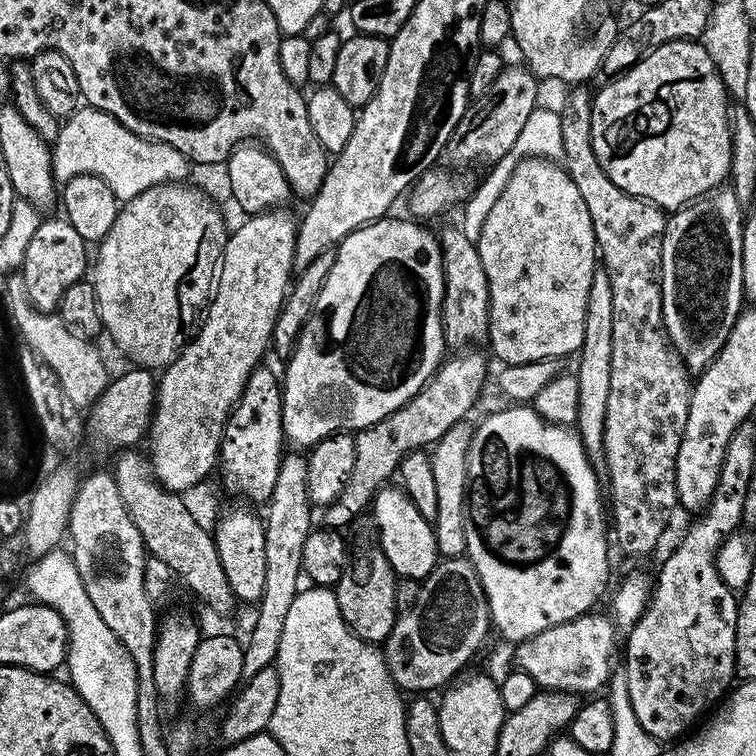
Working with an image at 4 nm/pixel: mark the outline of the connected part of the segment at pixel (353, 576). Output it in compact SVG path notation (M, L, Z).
M368 536L361 538L350 552L350 567L346 574L342 574L340 581L334 585L336 601L338 602L338 610L342 610L342 618L348 623L350 629L355 636L368 641L369 644L377 646L383 645L387 640L390 630L394 630L398 609L396 607L396 581L398 577L396 571L390 566L390 562L386 558L383 549L375 539L372 540Z

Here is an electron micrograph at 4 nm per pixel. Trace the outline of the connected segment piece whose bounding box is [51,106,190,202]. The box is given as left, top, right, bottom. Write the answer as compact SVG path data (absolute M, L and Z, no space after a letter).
M87 106L77 108L61 123L51 154L57 181L66 182L82 174L97 176L110 186L120 202L133 200L142 190L150 190L150 186L183 181L190 169L190 161L174 146L135 136L110 114Z

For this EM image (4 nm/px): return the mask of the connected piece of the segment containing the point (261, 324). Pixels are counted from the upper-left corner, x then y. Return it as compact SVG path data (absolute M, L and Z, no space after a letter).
M288 210L261 212L247 217L240 229L233 231L224 243L224 255L220 257L218 275L214 280L214 291L207 305L204 325L196 340L189 339L180 350L180 355L163 369L158 376L156 406L152 413L152 427L147 439L152 440L150 454L151 475L160 485L171 492L184 493L186 489L200 481L207 481L212 475L212 467L217 467L220 457L220 443L228 416L238 403L247 380L264 356L272 340L276 319L293 279L292 259L296 245L297 221L292 221Z

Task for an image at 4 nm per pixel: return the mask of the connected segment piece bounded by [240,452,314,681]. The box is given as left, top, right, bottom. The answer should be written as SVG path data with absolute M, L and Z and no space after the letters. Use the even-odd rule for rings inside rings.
M293 452L283 455L276 486L273 490L265 515L264 537L266 538L266 582L263 598L259 601L256 624L250 634L250 640L244 646L241 679L254 678L259 670L269 667L276 659L278 643L282 638L287 611L300 591L299 580L302 580L302 551L306 538L313 529L312 503L309 498L306 479L309 474L308 460L305 455Z

